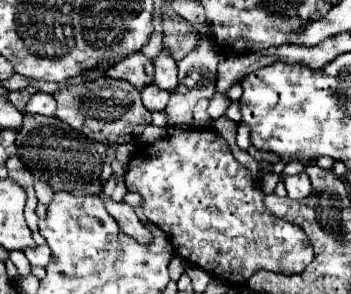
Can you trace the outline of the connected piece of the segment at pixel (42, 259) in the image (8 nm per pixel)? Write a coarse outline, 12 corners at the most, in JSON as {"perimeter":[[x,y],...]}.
{"perimeter":[[47,246],[23,250],[33,266],[47,266],[51,252]]}

